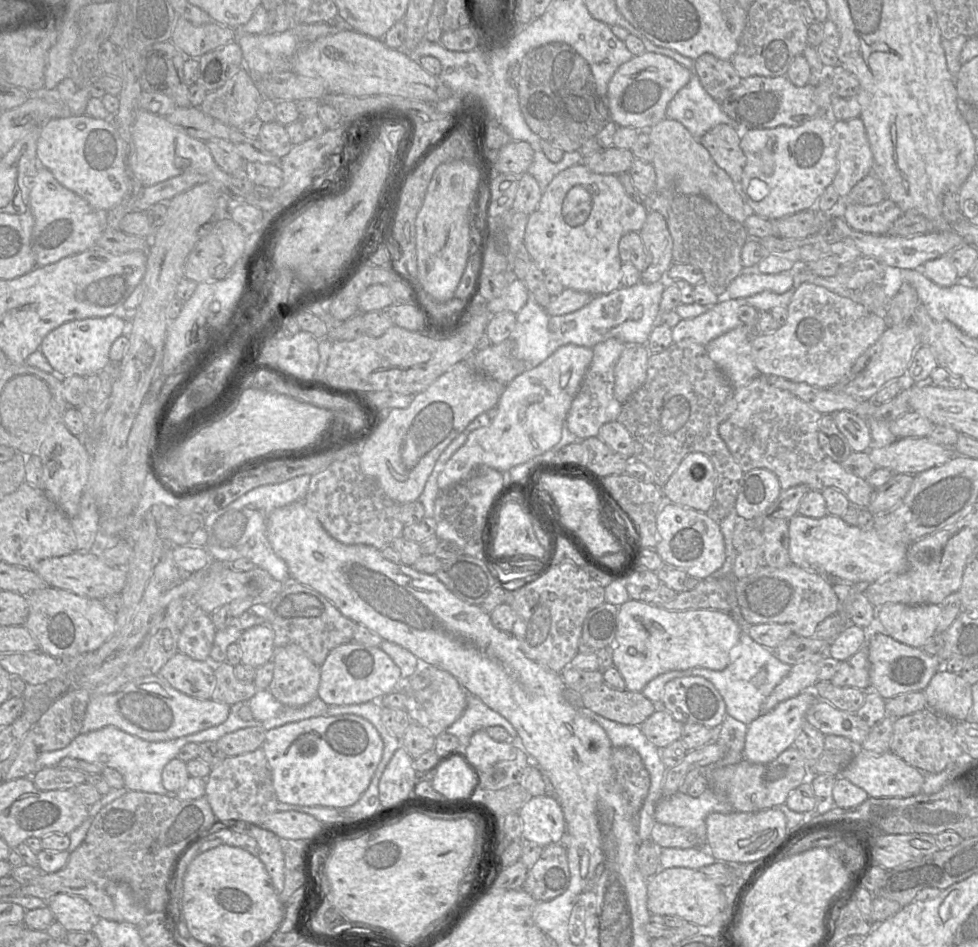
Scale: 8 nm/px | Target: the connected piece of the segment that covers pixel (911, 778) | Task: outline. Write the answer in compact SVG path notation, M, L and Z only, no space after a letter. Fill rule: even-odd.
M860 748L856 749L853 759L840 776L862 788L874 798L908 798L917 795L921 793L925 780L917 768L906 763L891 751L880 754Z

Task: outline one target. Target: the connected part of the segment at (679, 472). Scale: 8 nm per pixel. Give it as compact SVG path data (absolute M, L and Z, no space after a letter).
M701 452L686 455L663 487L674 504L707 512L713 503L716 471L711 460Z

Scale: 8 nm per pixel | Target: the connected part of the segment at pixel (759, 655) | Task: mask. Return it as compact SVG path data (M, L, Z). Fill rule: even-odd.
M741 623L739 625L741 627L740 639L729 651L729 664L725 669L716 671L708 668L695 667L663 673L649 681L641 693L653 703L659 703L661 705L662 693L667 682L674 678L701 676L710 681L719 691L726 705L726 713L742 723L749 725L760 715L762 704L773 689L789 673L791 666L781 662L775 657L773 650L763 647L748 635L750 624ZM760 669L766 670L767 679L763 685L756 686L753 683L753 679Z

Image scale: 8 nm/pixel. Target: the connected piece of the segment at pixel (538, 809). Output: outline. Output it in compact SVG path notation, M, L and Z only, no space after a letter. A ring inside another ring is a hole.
M553 795L530 798L518 811L522 822L522 839L542 847L562 843L565 819L562 808Z

